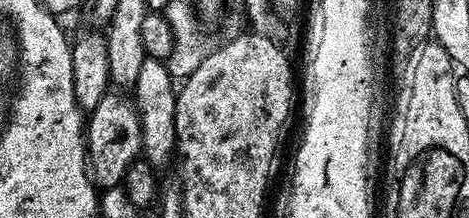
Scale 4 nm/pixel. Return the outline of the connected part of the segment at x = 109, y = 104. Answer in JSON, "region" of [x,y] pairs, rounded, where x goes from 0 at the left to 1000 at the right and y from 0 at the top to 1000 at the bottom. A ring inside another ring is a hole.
{"region":[[[228,422],[213,459],[213,477],[205,477],[205,495],[190,509],[188,555],[179,578],[183,624],[183,739],[188,748],[192,812],[203,858],[215,862],[226,881],[232,881],[241,853],[262,849],[269,780],[303,706],[303,592],[299,587],[294,491],[286,482],[284,463],[271,436],[267,450],[260,431],[267,427]]]}

